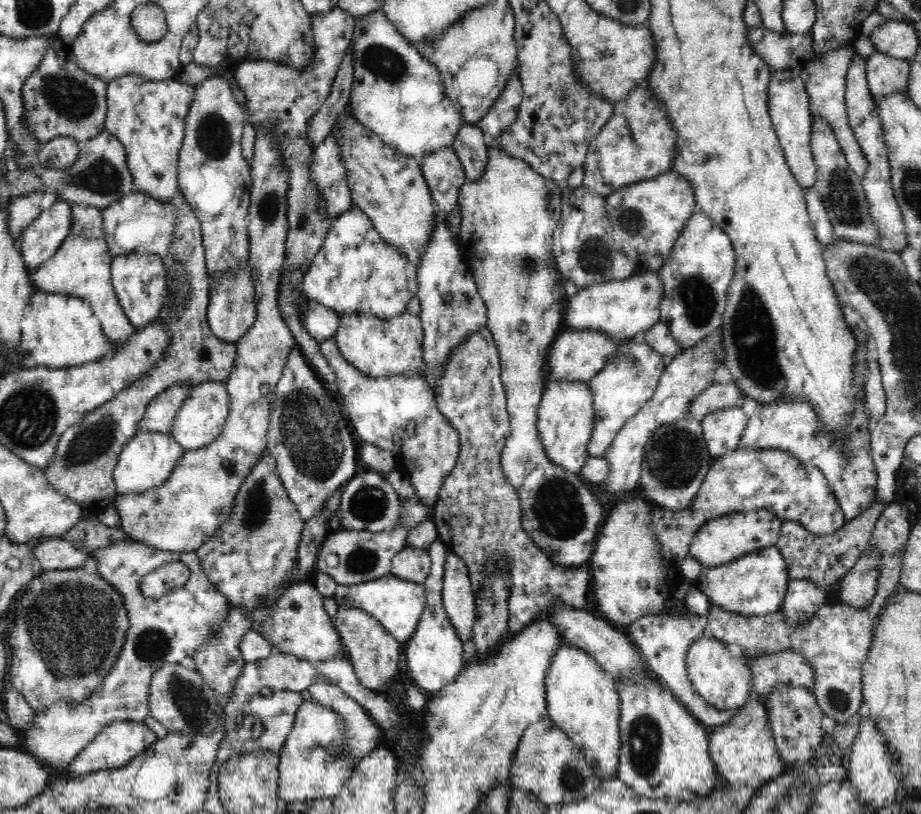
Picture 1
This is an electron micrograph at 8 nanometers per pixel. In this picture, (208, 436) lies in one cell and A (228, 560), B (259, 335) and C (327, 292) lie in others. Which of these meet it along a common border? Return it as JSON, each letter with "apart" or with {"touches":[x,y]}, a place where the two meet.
{"A":"apart","B":{"touches":[223,423]},"C":"apart"}

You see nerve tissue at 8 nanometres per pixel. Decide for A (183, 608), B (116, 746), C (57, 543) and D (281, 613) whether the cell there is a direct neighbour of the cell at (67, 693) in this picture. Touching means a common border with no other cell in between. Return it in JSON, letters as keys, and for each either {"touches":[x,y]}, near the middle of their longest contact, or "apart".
{"A":{"touches":[115,658]},"B":"apart","C":{"touches":[63,569]},"D":"apart"}

